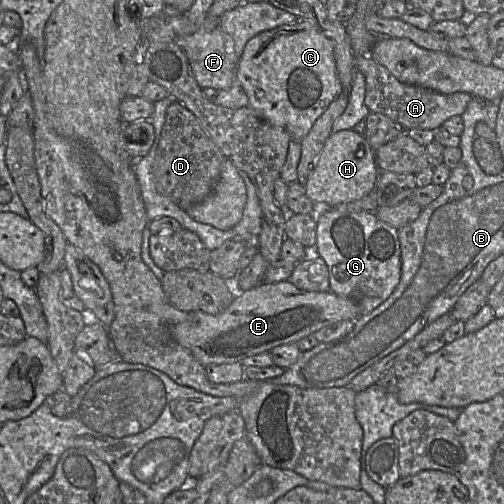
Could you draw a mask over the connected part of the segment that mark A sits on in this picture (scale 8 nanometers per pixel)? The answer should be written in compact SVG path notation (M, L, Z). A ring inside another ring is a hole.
M369 55L355 56L354 63L356 67L355 71L360 71L365 77L366 86L364 103L370 112L388 116L401 124L405 128L405 131L409 129L433 130L441 127L447 119L454 116L461 116L466 110L468 103L473 99L468 93L457 92L445 95L417 85L402 83L393 76L387 68L376 62Z

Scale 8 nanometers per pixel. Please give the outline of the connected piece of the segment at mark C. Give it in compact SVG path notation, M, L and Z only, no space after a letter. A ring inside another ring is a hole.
M305 20L281 25L251 38L239 57L235 78L241 83L249 99L249 106L270 124L283 128L291 140L299 142L330 103L343 92L331 40Z

